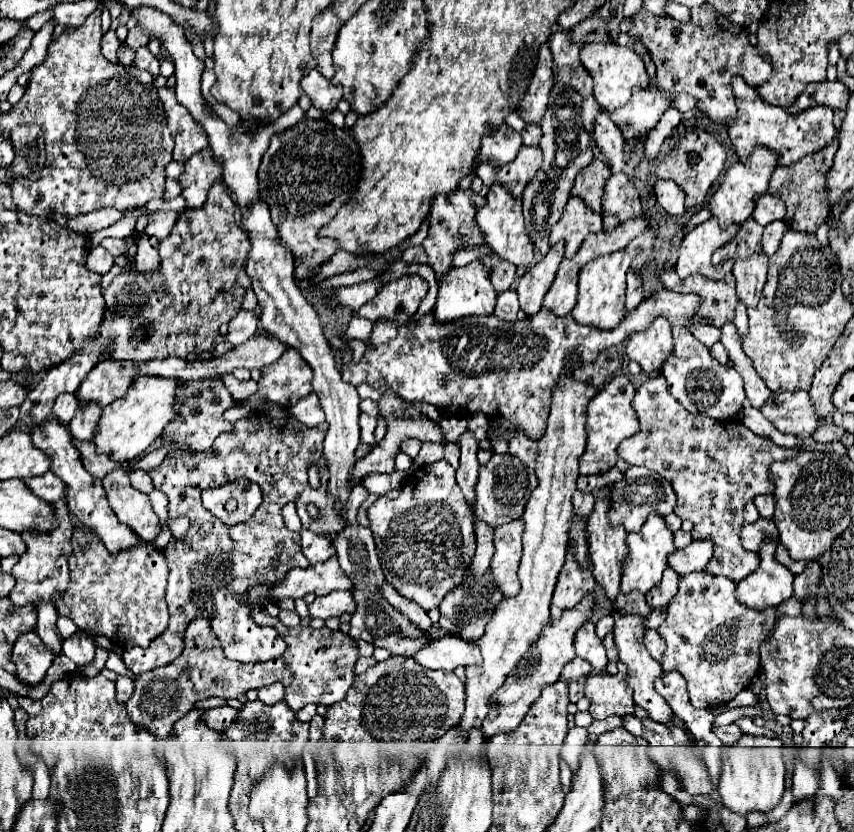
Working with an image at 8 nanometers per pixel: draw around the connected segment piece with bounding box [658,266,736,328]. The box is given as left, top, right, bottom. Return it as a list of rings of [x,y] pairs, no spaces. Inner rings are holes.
[[[666,266],[658,272],[664,288],[672,292],[694,292],[700,296],[700,306],[692,318],[692,324],[710,324],[710,326],[724,326],[724,322],[734,320],[736,310],[736,290],[734,290],[734,276],[728,274],[724,280],[714,282],[682,282],[674,268]]]

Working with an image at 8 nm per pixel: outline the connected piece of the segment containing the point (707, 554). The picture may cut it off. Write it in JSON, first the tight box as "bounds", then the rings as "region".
{"bounds":[668,538,714,576],"region":[[[704,538],[704,540],[694,540],[690,546],[686,546],[684,550],[676,550],[668,556],[668,566],[678,572],[680,576],[696,572],[696,570],[704,570],[706,564],[712,558],[712,548],[714,542],[712,538]]]}

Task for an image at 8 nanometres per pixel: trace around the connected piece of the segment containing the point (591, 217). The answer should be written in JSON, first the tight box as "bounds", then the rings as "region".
{"bounds":[550,196,602,258],"region":[[[572,196],[564,206],[560,220],[552,228],[550,244],[564,238],[566,258],[572,258],[590,232],[602,232],[602,216],[596,214],[592,208],[588,208],[582,198]]]}

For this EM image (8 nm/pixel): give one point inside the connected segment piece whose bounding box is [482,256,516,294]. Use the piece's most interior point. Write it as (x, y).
(503, 273)

